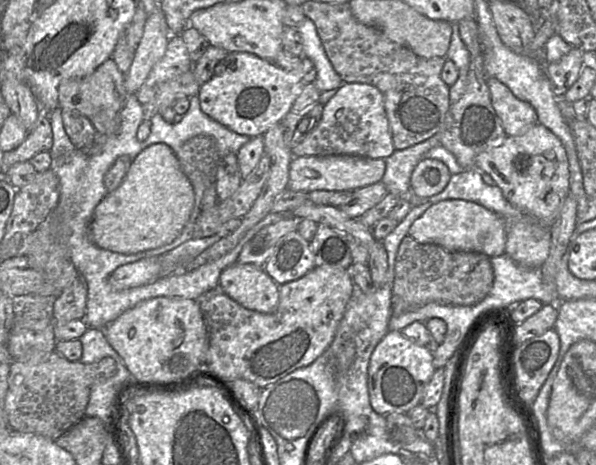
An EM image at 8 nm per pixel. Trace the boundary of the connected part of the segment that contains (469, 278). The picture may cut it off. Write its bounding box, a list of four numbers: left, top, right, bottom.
[391,235,494,314]

